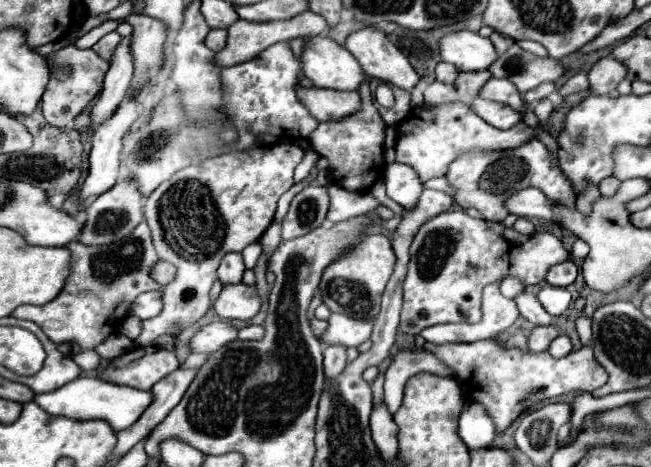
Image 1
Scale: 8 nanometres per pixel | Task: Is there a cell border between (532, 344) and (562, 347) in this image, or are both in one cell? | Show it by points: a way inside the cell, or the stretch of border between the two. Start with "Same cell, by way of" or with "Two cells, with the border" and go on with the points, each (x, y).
Two cells, with the border (548, 351), (551, 342), (560, 334)

